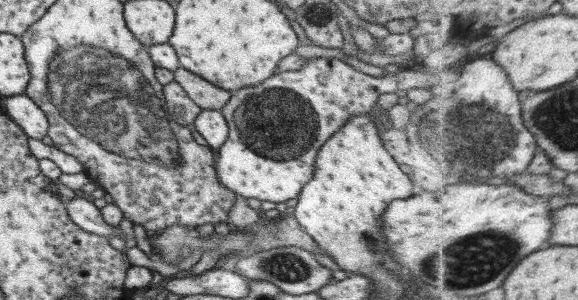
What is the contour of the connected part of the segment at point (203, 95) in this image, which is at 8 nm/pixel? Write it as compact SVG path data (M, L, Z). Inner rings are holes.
M181 67L174 71L173 79L202 110L220 111L232 94Z

